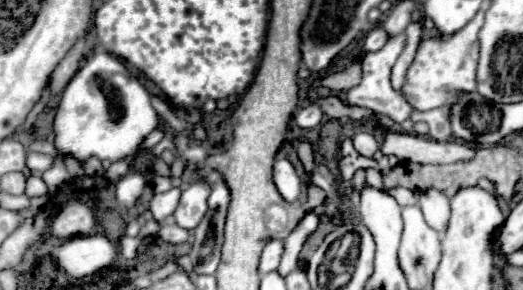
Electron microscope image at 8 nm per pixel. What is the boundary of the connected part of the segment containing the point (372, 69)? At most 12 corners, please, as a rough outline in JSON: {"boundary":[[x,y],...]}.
{"boundary":[[398,34],[366,54],[364,80],[348,102],[408,120],[412,106],[390,86],[390,70],[406,44]]}

